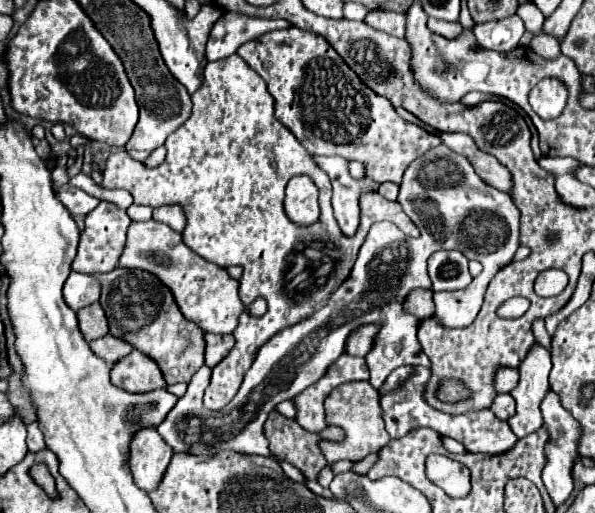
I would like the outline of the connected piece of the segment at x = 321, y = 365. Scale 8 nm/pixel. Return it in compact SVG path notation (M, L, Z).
M440 143L406 169L400 183L398 203L420 229L420 237L406 236L389 221L375 223L368 232L348 279L330 295L322 309L278 331L266 341L266 345L260 347L252 369L246 373L230 405L220 411L206 411L196 395L178 399L176 407L158 427L160 437L174 449L174 453L190 453L200 457L212 457L220 451L270 455L268 439L262 433L268 413L280 401L294 399L300 391L310 387L326 373L328 365L340 357L352 325L374 323L380 327L372 349L364 357L370 371L368 381L374 389L384 383L390 371L400 366L422 365L430 369L432 363L416 339L418 319L404 313L402 303L414 287L430 287L426 261L434 251L460 249L468 259L478 259L484 265L484 271L473 278L466 289L434 293L434 317L440 321L440 325L462 329L474 321L482 307L490 279L510 263L518 249L520 213L510 195L486 185L474 173L474 167L466 161L466 157L446 149L446 145Z

